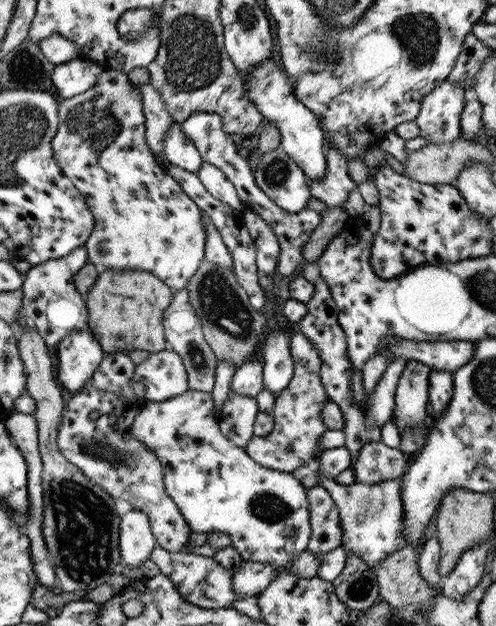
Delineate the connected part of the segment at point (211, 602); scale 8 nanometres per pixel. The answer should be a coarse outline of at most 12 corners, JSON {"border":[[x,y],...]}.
{"border":[[170,553],[150,560],[183,598],[210,610],[246,598],[213,558]]}

